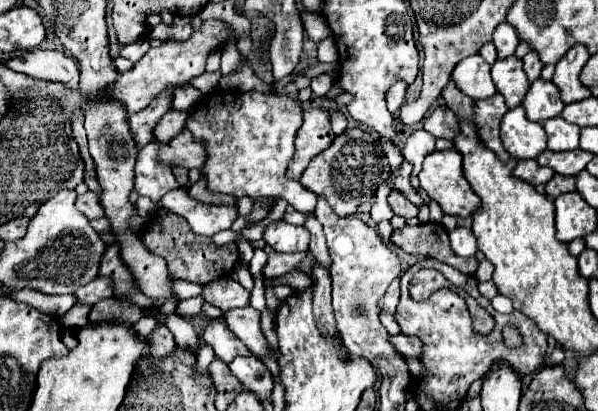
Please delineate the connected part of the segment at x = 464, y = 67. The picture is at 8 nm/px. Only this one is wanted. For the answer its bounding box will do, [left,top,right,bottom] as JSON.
[451,54,497,100]

